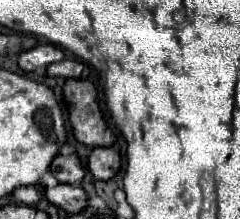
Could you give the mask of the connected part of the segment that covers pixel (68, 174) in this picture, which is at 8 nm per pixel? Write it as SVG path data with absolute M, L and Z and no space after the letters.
M58 154L52 160L50 170L56 176L56 180L62 184L80 184L80 180L84 178L84 168L76 154L70 154L70 156Z

